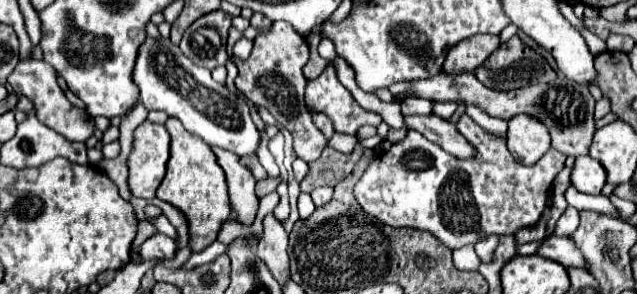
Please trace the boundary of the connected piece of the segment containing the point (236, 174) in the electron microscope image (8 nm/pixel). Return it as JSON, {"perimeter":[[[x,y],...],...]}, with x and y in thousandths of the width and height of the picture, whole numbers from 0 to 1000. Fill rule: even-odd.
{"perimeter":[[[338,500],[334,514],[356,602],[363,718],[375,759],[394,772],[400,759],[403,711],[407,711],[407,677],[400,663],[400,609],[375,554],[375,534],[369,534],[366,520],[356,520],[353,507],[338,507]]]}

